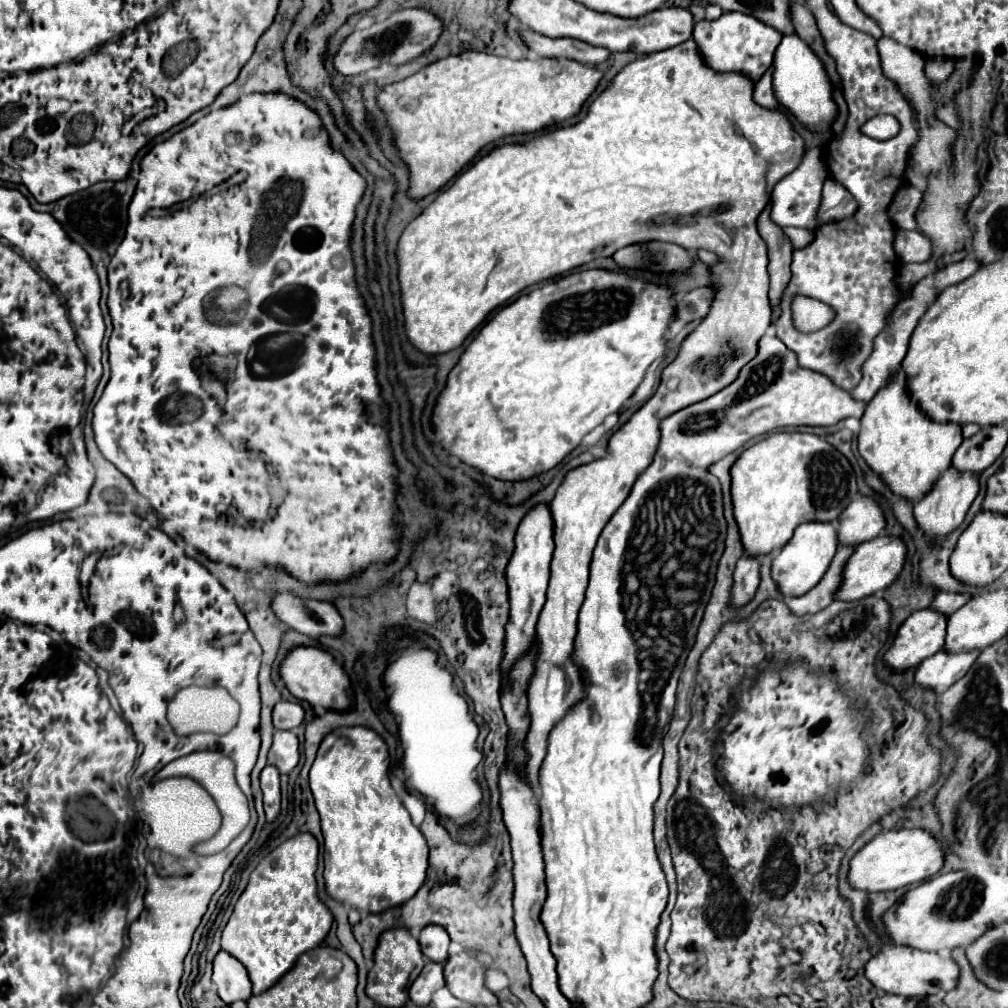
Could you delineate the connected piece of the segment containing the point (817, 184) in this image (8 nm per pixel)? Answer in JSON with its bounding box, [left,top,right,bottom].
[772,147,828,229]

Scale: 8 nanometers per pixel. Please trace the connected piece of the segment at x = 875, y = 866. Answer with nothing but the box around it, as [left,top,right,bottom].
[848,829,946,891]

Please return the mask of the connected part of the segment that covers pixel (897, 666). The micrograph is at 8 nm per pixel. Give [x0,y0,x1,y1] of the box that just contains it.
[884,607,948,671]

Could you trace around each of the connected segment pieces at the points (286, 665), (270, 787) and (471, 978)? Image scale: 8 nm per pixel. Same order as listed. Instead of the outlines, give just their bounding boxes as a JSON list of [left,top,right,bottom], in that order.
[[280,647,354,711],[260,765,280,821],[444,953,498,1007]]

